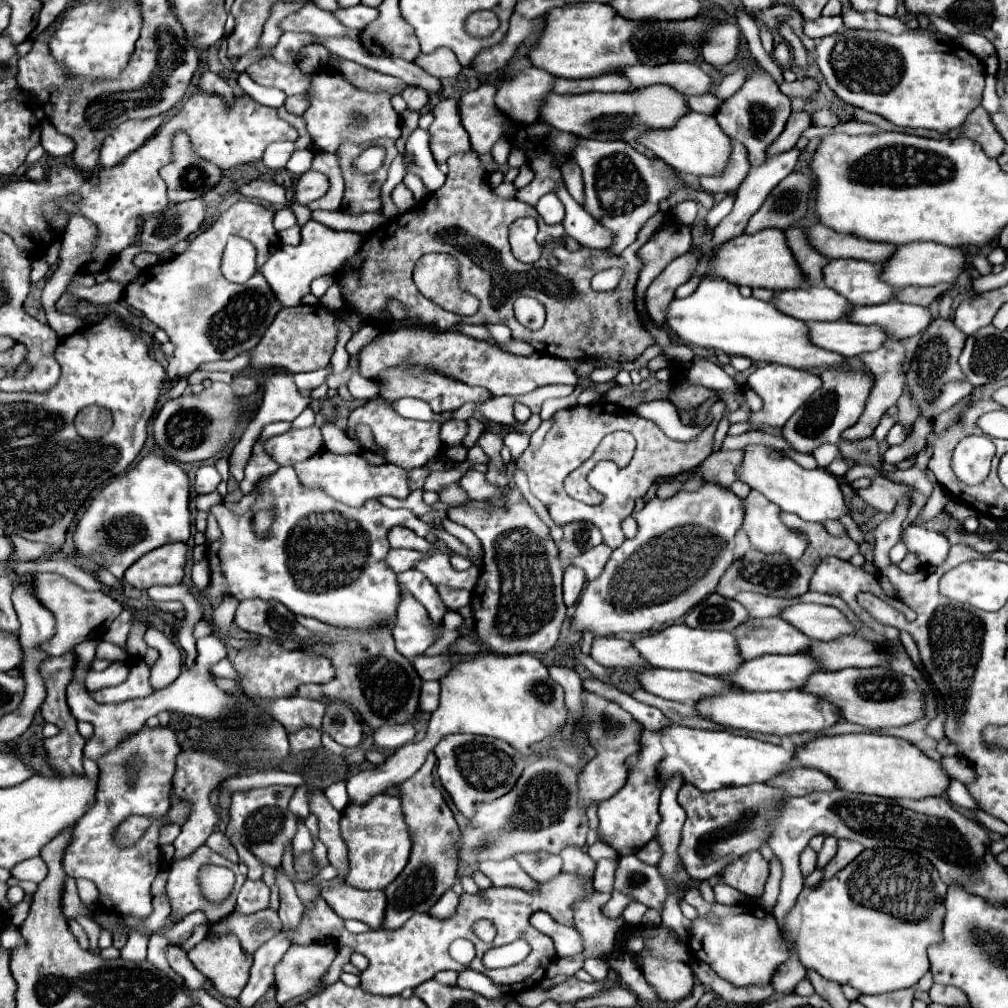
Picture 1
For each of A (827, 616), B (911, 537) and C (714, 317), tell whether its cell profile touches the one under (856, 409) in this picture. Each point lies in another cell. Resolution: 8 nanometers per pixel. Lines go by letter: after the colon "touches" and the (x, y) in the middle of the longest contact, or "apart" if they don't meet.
A: apart
B: apart
C: touches (831, 367)

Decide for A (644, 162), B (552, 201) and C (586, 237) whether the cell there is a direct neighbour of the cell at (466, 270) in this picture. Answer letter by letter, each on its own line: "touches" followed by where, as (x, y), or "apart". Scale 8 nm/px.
A: touches (636, 238)
B: touches (544, 220)
C: touches (593, 248)

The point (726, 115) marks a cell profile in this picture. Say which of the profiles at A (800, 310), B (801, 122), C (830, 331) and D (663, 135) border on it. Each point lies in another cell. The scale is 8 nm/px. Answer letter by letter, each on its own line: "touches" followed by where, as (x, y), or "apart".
A: apart
B: touches (778, 136)
C: apart
D: touches (722, 128)

